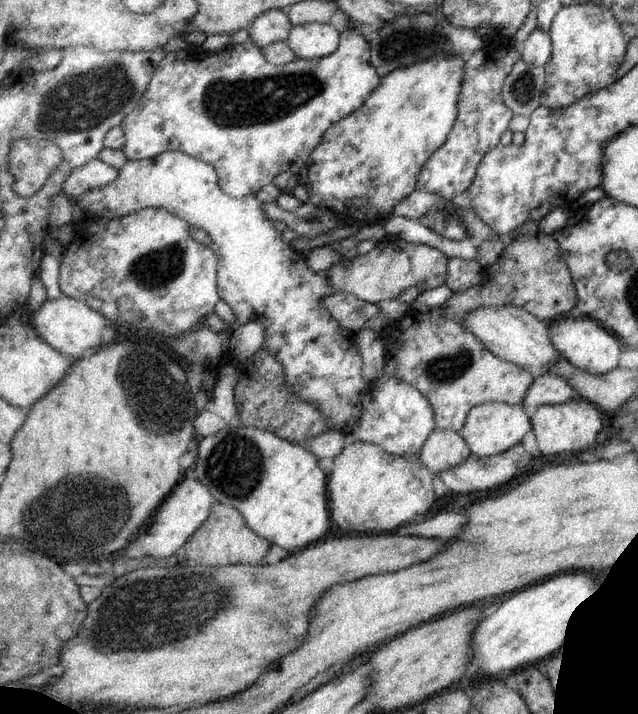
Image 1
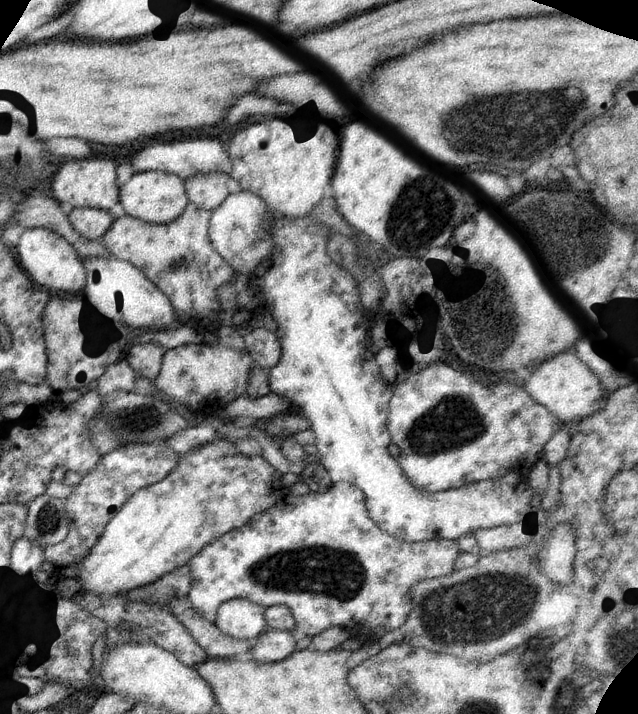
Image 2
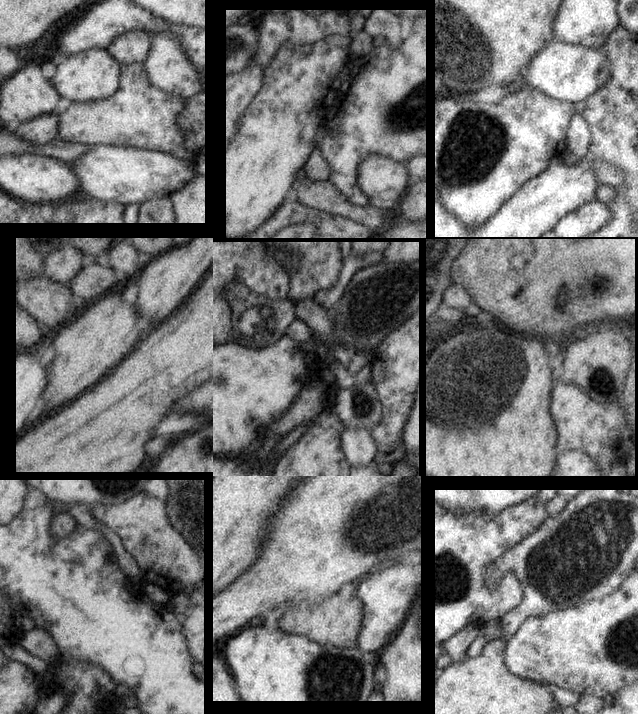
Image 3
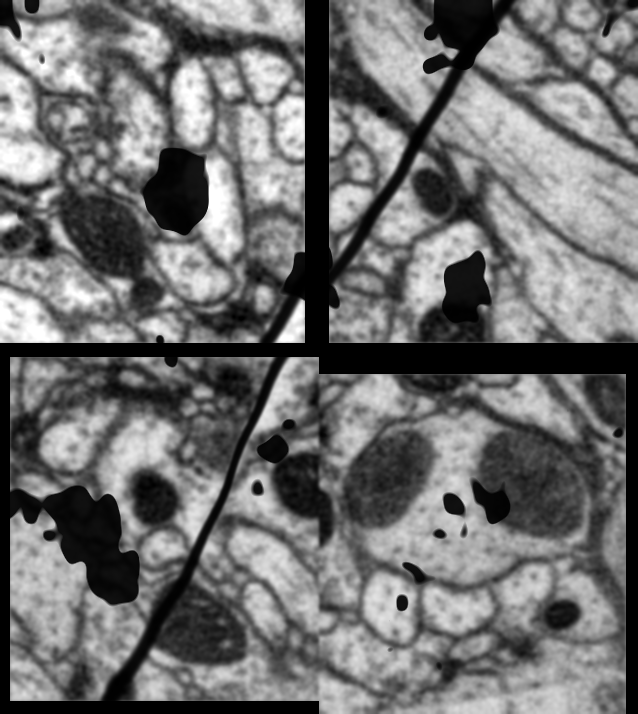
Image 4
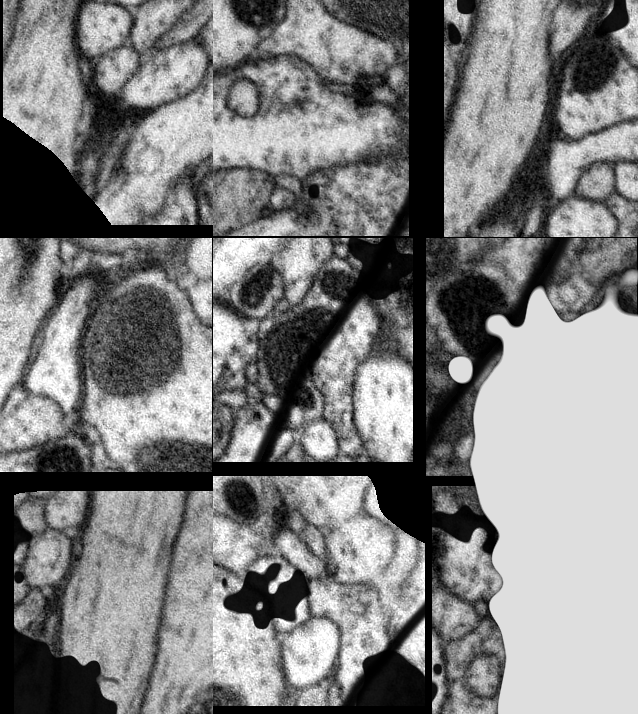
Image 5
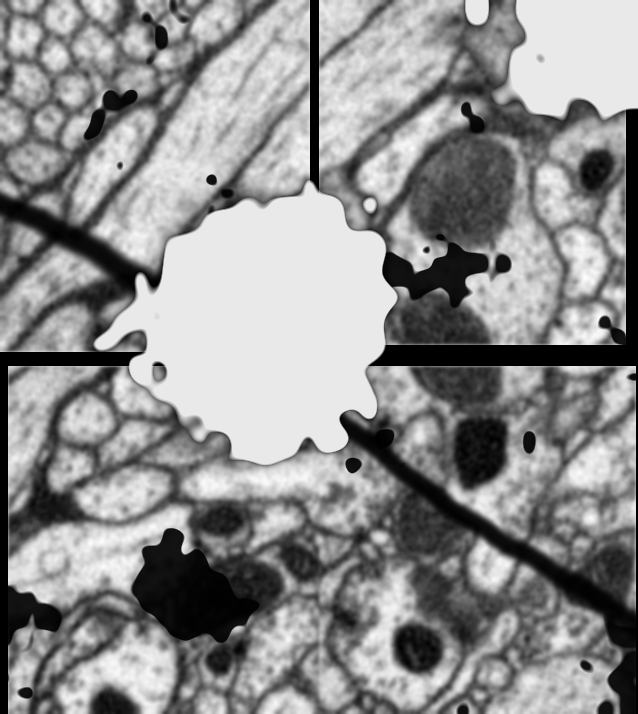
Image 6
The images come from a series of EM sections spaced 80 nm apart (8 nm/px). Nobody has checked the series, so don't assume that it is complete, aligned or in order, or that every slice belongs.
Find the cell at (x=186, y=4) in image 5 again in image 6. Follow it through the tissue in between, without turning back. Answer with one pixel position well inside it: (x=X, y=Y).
(x=132, y=438)

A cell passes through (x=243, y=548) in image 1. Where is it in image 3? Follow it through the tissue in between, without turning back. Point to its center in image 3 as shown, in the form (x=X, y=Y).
(x=336, y=624)

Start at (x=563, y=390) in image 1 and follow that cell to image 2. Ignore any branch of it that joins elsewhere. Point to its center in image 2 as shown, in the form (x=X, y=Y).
(x=92, y=224)

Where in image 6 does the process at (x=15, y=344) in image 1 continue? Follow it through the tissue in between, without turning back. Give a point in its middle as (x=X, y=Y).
(x=587, y=260)

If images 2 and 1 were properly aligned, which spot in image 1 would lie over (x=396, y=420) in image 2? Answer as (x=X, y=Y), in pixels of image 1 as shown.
(x=205, y=267)

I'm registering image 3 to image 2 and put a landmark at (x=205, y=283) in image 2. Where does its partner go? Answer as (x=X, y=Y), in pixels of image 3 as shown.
(x=173, y=122)

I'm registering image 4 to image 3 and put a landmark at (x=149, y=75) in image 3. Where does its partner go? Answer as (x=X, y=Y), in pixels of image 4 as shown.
(x=340, y=185)

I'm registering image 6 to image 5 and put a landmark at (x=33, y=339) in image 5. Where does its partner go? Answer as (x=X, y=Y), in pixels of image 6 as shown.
(x=380, y=132)

